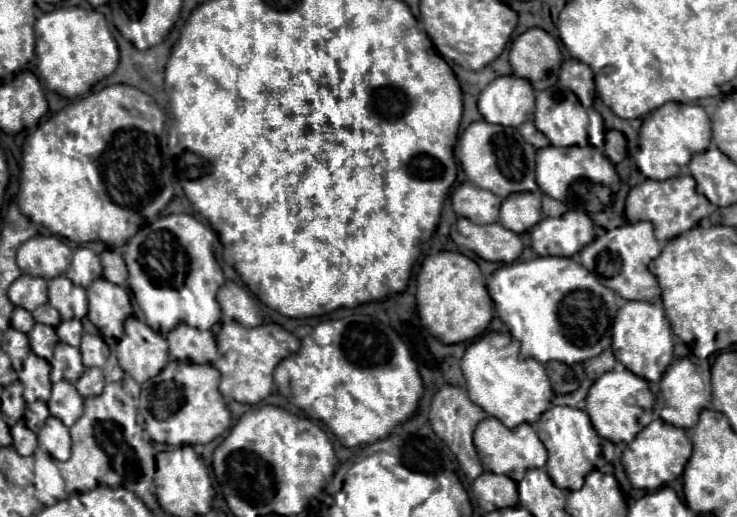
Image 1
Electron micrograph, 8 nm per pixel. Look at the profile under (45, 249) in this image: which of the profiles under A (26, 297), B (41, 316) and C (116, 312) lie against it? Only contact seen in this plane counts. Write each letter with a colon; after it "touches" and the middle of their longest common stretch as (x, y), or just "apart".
A: touches (35, 276)
B: apart
C: apart

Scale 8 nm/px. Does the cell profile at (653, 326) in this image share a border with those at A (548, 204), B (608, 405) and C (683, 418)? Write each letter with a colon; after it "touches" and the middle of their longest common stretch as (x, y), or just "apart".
A: apart
B: touches (640, 376)
C: touches (663, 372)

